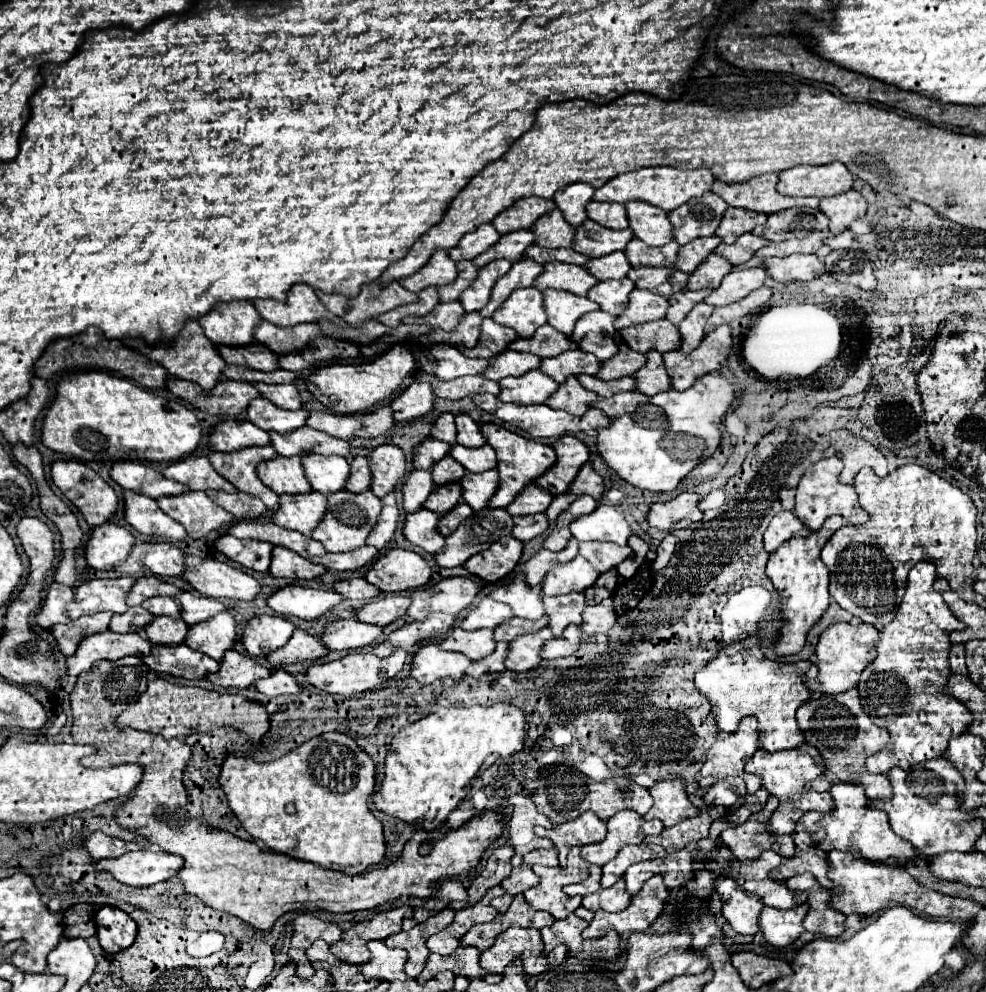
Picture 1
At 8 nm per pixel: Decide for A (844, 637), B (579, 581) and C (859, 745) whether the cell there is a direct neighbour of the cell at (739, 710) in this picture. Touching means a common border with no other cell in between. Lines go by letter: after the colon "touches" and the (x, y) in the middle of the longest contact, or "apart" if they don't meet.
A: touches (806, 686)
B: apart
C: touches (796, 718)

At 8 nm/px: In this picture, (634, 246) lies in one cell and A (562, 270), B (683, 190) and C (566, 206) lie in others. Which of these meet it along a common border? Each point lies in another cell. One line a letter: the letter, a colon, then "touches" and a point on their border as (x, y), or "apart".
A: apart
B: apart
C: apart

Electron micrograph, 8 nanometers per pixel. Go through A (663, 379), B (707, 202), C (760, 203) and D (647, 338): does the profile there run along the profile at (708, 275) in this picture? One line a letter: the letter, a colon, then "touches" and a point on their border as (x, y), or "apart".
A: apart
B: apart
C: apart
D: apart

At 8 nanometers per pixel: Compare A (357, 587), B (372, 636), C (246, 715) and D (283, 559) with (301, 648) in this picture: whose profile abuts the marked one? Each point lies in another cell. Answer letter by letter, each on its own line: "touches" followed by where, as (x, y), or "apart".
A: apart
B: touches (324, 644)
C: apart
D: apart

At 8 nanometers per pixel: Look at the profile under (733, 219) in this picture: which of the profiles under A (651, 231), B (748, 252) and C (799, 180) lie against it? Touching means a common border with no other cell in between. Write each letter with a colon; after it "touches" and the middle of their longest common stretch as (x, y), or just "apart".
A: apart
B: touches (738, 238)
C: apart

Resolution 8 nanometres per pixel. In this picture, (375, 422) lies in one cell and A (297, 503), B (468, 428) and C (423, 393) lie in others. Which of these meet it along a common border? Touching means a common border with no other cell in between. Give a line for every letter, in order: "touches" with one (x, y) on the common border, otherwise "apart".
A: apart
B: apart
C: touches (392, 413)

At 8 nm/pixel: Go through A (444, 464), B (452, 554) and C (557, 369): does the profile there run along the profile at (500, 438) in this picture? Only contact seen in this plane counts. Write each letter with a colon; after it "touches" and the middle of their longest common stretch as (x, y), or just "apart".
A: apart
B: touches (496, 507)
C: apart

